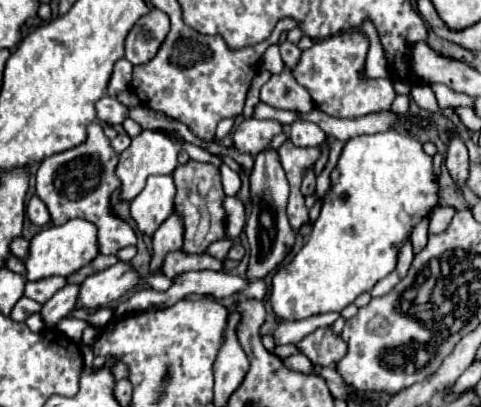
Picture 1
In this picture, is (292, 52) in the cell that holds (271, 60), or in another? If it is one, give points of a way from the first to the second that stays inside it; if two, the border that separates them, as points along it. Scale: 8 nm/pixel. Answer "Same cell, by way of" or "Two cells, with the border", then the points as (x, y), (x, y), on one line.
Two cells, with the border (278, 44), (280, 55), (283, 59), (285, 68)

